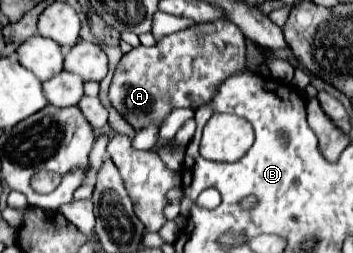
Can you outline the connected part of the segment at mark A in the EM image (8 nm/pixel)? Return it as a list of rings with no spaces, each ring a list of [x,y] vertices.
[[[226,19],[212,21],[212,23],[194,23],[188,29],[182,29],[178,33],[158,39],[156,45],[152,47],[140,45],[124,53],[110,83],[110,103],[134,127],[134,131],[142,131],[150,123],[160,127],[174,107],[198,109],[202,107],[202,103],[204,105],[212,103],[214,95],[218,93],[218,87],[238,71],[250,71],[250,67],[246,65],[244,33]]]

